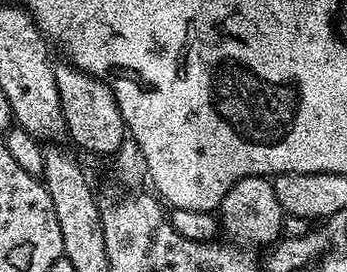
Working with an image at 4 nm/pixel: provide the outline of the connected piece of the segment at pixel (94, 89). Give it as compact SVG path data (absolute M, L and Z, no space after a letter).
M62 61L54 68L56 89L60 89L60 105L66 122L66 135L90 155L113 156L127 137L126 122L120 113L118 97L106 83L84 73L77 65Z

